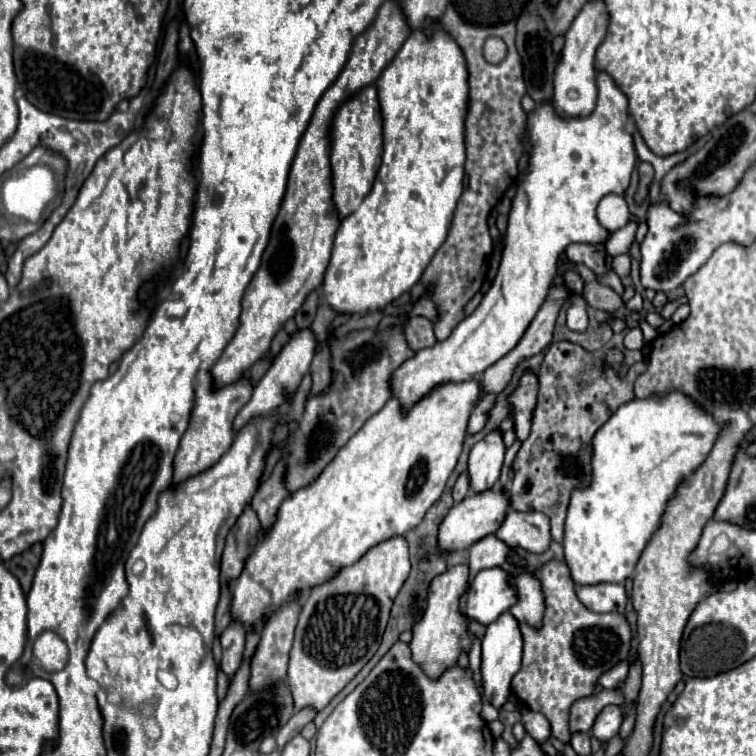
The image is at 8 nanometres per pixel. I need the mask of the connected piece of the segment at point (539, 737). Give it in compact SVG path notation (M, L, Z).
M525 710L521 722L523 722L527 734L531 734L539 744L549 740L551 730L549 730L549 722L547 722L547 718L543 718L543 714L535 714L531 710Z

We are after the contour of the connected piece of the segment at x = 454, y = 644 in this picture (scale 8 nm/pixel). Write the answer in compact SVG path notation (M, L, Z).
M457 564L433 578L429 592L427 592L427 608L423 614L413 622L411 632L413 638L409 642L413 662L421 666L421 670L431 678L437 680L445 670L457 666L457 660L461 652L469 654L471 644L475 638L483 638L485 626L479 624L477 620L471 620L459 610L459 598L467 592L469 586L469 566L467 564Z

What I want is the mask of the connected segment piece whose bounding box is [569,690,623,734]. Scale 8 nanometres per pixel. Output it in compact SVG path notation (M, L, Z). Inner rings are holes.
M601 690L599 694L593 694L593 696L577 700L571 706L571 716L569 716L571 734L589 732L593 722L595 722L595 718L597 718L597 714L609 704L617 704L617 706L623 704L621 690Z

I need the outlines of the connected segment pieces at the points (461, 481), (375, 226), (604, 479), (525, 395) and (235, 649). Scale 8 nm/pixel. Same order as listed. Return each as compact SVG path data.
M461 474L453 486L453 500L461 502L467 494L469 494L469 478L467 478L467 474Z
M433 24L431 36L423 30L413 30L393 62L381 72L375 86L383 114L383 162L369 196L365 196L359 210L347 216L337 230L333 256L321 284L323 302L333 312L355 316L383 310L413 288L435 250L445 242L455 204L463 192L467 74L461 46L439 24Z
M669 392L655 398L631 400L623 404L593 438L593 480L587 490L575 490L565 520L565 562L575 584L591 586L601 582L623 584L635 570L635 564L647 546L651 534L659 528L667 498L675 494L679 482L695 470L709 454L719 426L691 398L681 392Z
M525 370L519 378L517 388L507 396L507 402L511 406L513 416L513 430L517 434L517 440L525 440L531 430L533 412L537 406L537 392L539 392L539 378L533 370Z
M231 622L229 628L221 634L221 670L225 672L227 680L231 682L237 670L241 668L243 662L243 650L245 650L245 630L237 622Z

